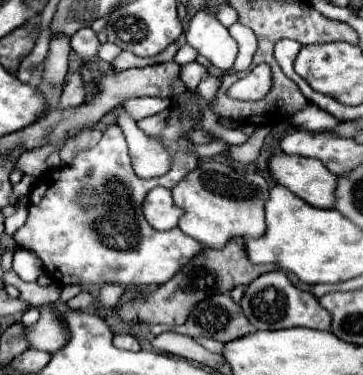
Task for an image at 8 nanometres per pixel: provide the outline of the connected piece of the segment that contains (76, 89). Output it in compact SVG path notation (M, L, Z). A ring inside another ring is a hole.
M74 72L70 76L70 80L66 82L64 86L64 92L62 92L62 98L60 98L60 110L66 110L66 108L72 108L72 106L80 106L86 98L86 90L84 90L84 82L82 82L82 76L78 72Z

